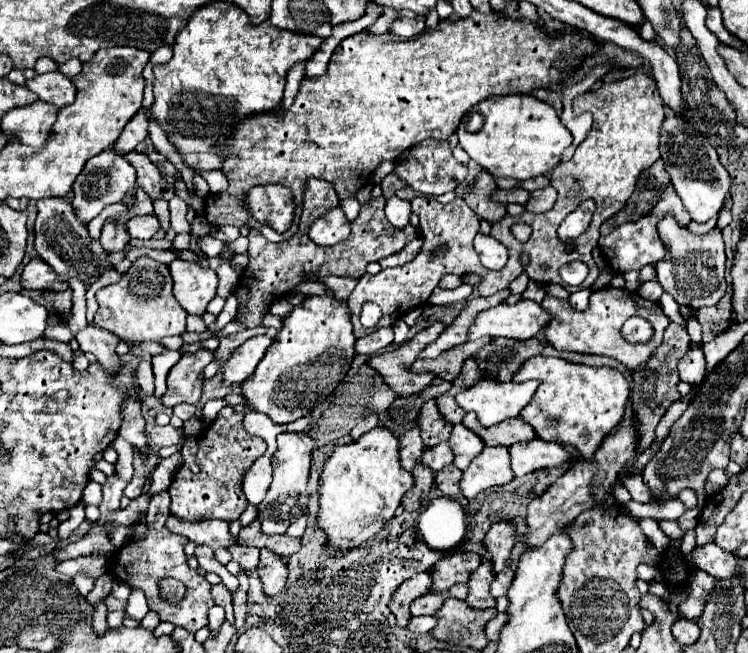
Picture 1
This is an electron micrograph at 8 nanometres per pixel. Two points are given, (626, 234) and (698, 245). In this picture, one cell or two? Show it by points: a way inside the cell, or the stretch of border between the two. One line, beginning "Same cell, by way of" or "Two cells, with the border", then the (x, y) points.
Two cells, with the border (662, 260), (666, 255), (666, 247), (662, 244), (660, 236), (658, 236), (657, 225), (661, 220)

